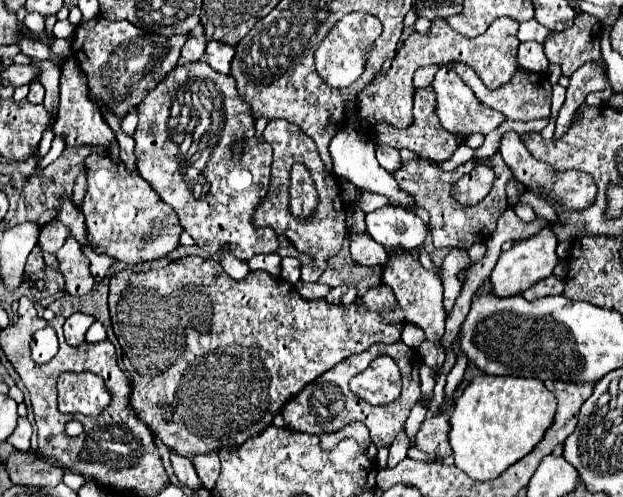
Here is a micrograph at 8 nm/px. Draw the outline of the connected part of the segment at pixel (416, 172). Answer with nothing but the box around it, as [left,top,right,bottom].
[393,154,513,248]

